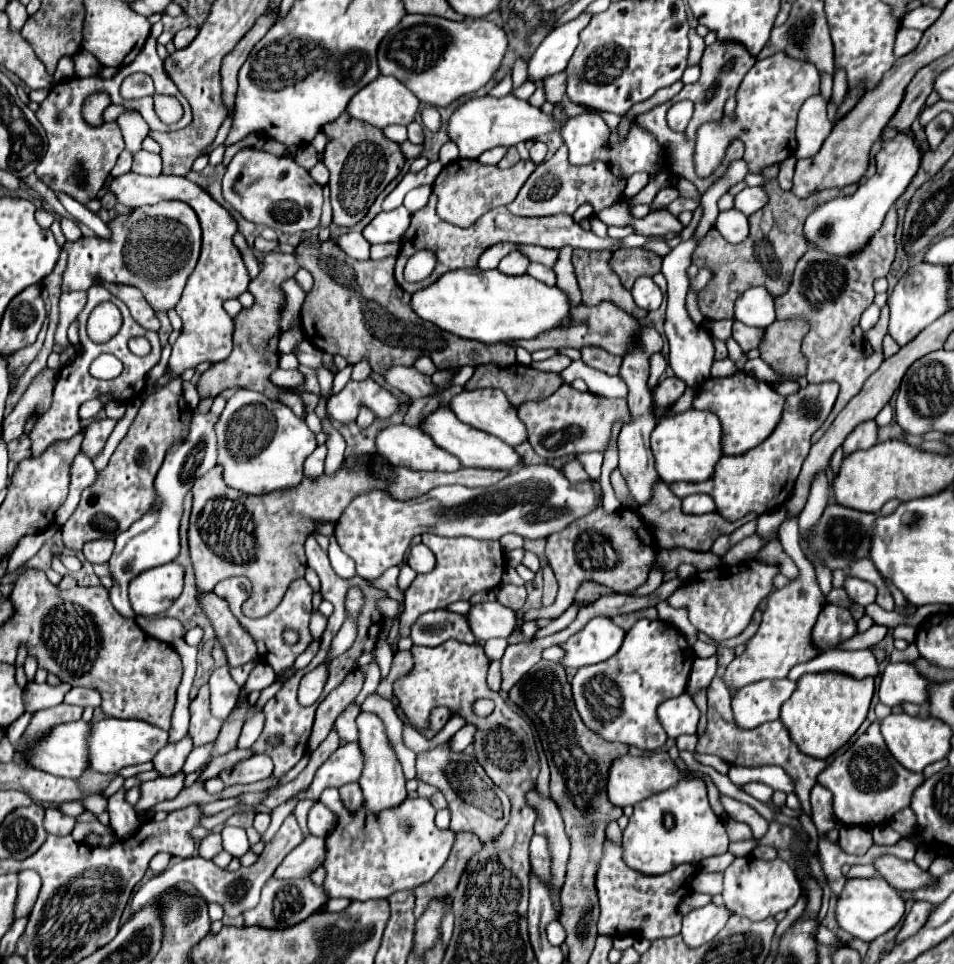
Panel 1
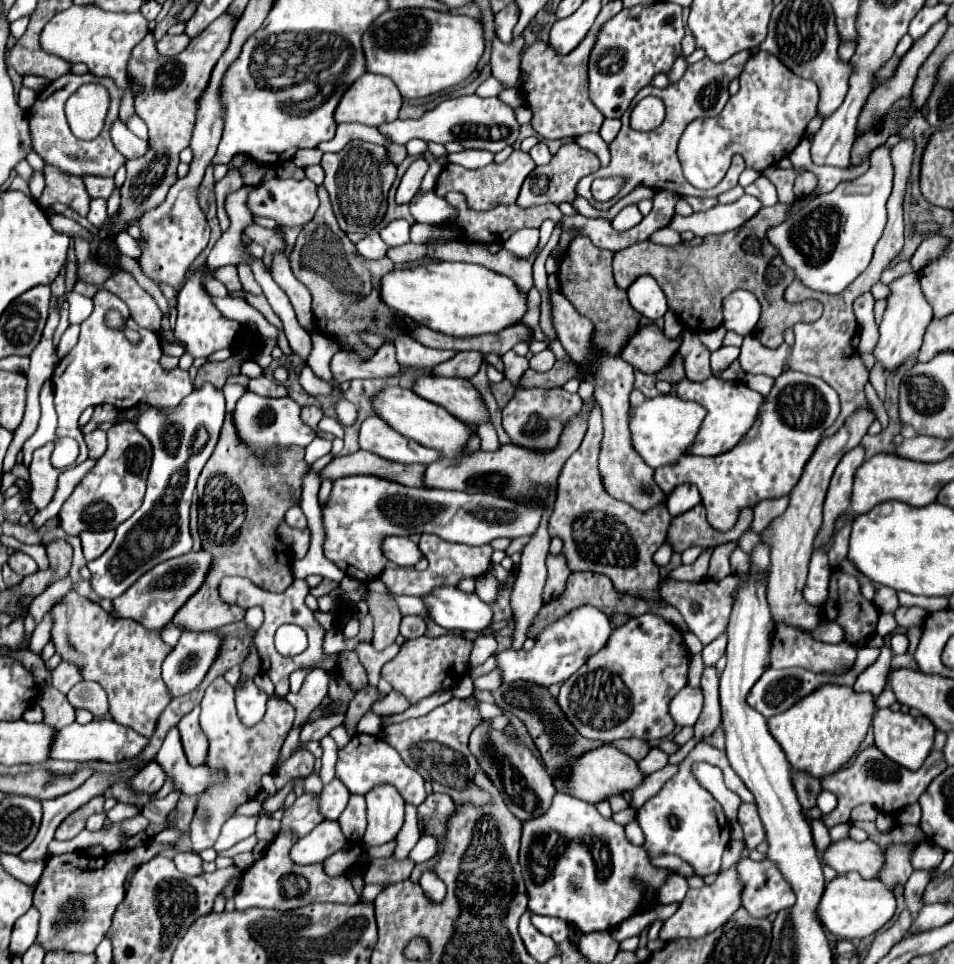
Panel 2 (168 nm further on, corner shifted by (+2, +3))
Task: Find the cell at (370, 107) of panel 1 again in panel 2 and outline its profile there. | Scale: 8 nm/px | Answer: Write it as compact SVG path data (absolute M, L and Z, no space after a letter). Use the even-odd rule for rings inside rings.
M367 72L343 94L335 110L335 120L381 126L397 120L401 104L401 92L389 78Z

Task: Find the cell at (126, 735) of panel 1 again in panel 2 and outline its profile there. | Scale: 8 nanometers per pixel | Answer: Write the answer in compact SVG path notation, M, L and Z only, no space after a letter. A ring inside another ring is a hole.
M93 718L89 724L69 724L55 734L55 742L51 748L51 758L61 760L75 760L75 762L123 762L137 758L143 748L149 744L149 738L129 730L129 726L121 726L111 718Z

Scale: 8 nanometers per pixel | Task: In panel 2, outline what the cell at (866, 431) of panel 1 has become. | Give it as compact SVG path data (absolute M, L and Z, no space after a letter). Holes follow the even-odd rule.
M859 444L853 450L849 450L849 454L845 454L841 458L841 462L835 468L835 474L831 478L831 486L825 498L825 508L823 508L823 526L819 530L819 536L815 540L815 548L829 542L829 536L833 532L833 526L837 522L837 518L841 516L843 510L849 508L849 500L851 500L851 486L853 486L853 476L855 470L861 466L861 462L865 460L865 448Z

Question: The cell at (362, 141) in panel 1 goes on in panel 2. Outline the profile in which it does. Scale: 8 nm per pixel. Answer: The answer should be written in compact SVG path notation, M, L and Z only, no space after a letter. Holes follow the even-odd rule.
M353 140L341 152L323 154L321 166L325 170L323 186L329 192L329 200L341 230L343 232L373 230L385 216L387 192L397 174L397 166L387 158L387 150L371 142Z

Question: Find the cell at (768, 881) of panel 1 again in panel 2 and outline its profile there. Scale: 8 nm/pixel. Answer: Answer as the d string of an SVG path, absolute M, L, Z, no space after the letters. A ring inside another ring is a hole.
M741 858L737 862L741 890L741 906L753 918L767 918L771 912L779 912L795 904L795 894L783 874L777 872L777 864L769 858L757 862Z

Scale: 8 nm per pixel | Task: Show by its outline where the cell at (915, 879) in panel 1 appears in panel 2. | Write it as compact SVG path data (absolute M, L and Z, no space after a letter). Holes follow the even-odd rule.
M851 838L831 842L823 854L823 864L829 864L839 874L859 872L863 878L877 878L885 868L883 848L871 840L855 842Z

